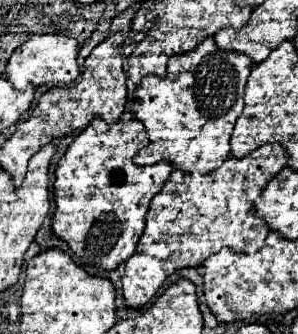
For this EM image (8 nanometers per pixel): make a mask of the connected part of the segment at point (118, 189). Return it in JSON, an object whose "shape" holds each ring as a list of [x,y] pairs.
{"shape":[[[95,119],[85,131],[81,131],[75,137],[67,153],[61,157],[55,169],[55,185],[53,185],[55,215],[51,221],[51,229],[75,253],[77,265],[95,267],[101,271],[113,271],[135,253],[137,241],[145,229],[145,213],[149,209],[149,203],[173,173],[171,165],[161,165],[161,163],[149,167],[135,165],[133,157],[145,145],[149,145],[149,137],[141,121],[131,119],[109,125],[103,119]]]}

